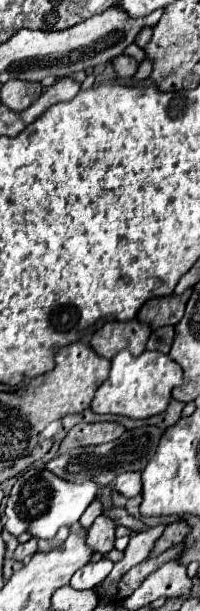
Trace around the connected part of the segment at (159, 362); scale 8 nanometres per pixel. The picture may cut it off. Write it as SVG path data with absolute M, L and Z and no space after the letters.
M123 350L111 360L109 378L97 388L91 410L97 414L119 414L133 420L151 418L165 412L167 404L171 402L171 390L181 382L183 370L169 356L147 350L141 356L131 356L127 350Z

